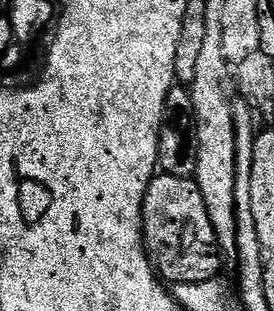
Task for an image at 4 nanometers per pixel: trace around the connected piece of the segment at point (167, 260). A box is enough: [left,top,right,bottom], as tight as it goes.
[143,174,220,285]

